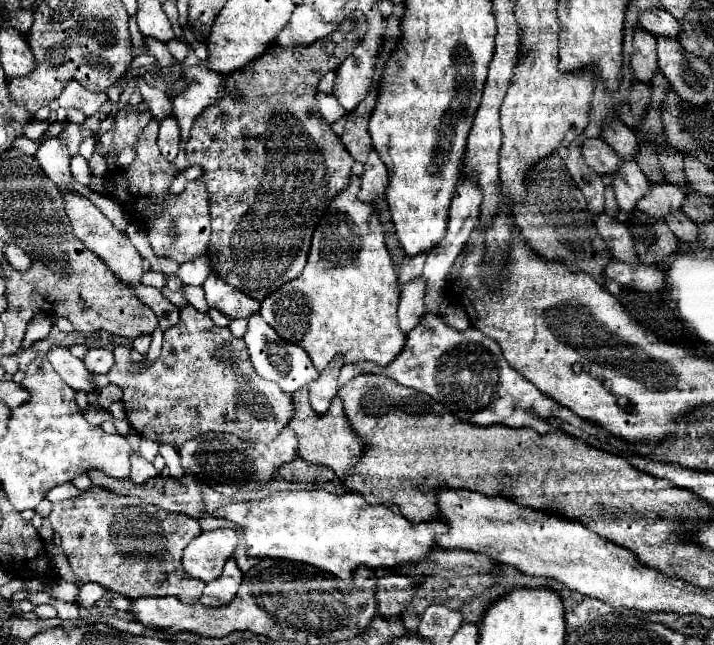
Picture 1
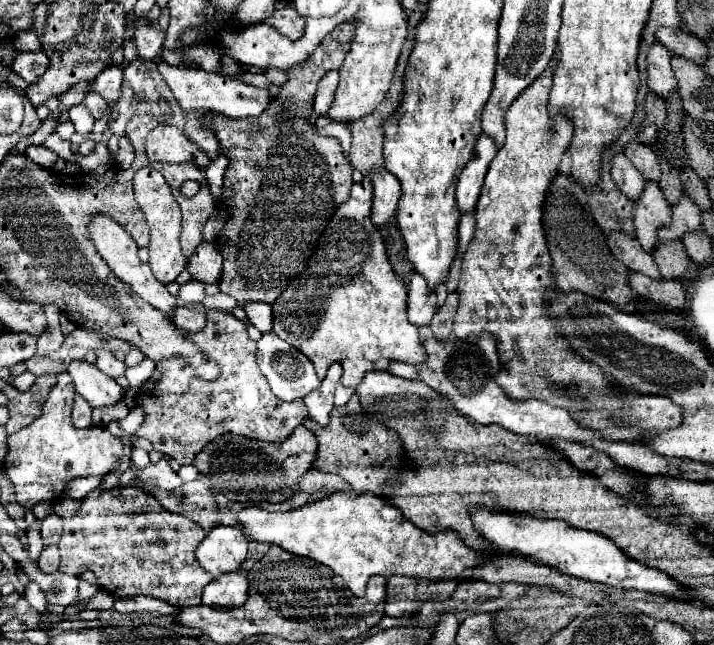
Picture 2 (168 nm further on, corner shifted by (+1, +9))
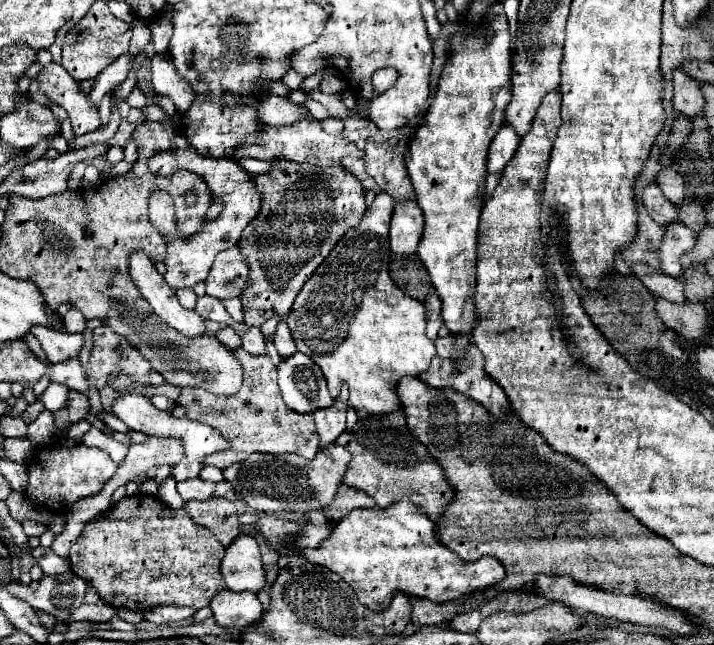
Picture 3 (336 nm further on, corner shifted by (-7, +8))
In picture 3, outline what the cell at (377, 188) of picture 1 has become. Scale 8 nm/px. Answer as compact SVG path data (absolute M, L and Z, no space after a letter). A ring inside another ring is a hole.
M412 200L396 204L390 222L390 252L408 256L416 254L424 230L424 214Z

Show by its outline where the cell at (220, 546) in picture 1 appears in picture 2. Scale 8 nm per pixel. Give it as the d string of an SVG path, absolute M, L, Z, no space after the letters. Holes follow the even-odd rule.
M216 525L196 547L198 563L216 579L222 573L238 571L248 555L248 539L238 527Z

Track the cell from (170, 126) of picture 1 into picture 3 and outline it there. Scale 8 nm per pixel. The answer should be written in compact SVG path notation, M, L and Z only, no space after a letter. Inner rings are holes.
M186 146L184 150L176 148L176 154L154 154L152 162L148 162L148 166L154 172L172 172L172 170L176 170L176 166L186 168L186 170L194 172L196 176L200 176L208 184L212 200L220 200L224 204L224 212L220 212L212 222L208 222L208 226L204 226L198 234L194 234L190 238L181 238L176 231L174 206L172 206L170 196L164 194L164 192L156 192L150 198L150 218L152 218L152 224L168 240L168 260L166 260L166 276L164 276L164 280L166 280L166 284L172 290L192 288L198 282L206 280L216 254L220 254L222 250L232 248L232 246L236 246L240 242L242 230L260 212L262 194L258 192L252 174L248 174L236 160L232 160L232 158L222 158L222 160L200 158L200 154L196 154L196 150L192 150L190 146Z

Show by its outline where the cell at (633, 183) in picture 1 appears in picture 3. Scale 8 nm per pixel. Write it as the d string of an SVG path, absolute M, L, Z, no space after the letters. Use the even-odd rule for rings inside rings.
M672 224L670 228L666 228L664 234L664 242L660 246L660 264L662 264L662 272L672 276L672 278L680 278L684 274L684 268L680 264L680 256L690 252L696 244L696 232L692 232L686 224Z

